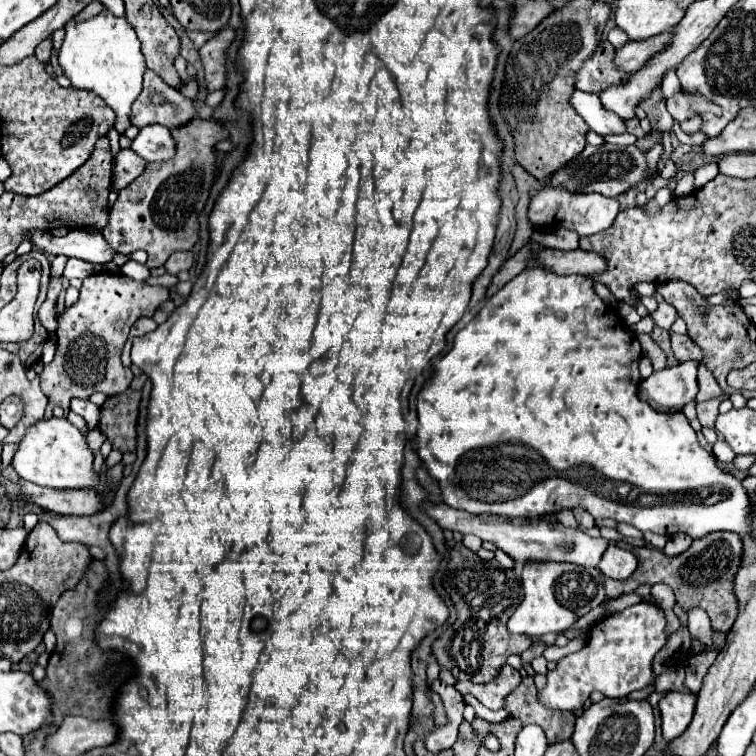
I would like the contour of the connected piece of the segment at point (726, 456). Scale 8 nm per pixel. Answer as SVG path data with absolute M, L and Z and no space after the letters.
M717 439L717 443L713 445L713 453L715 453L715 457L719 459L719 461L723 461L723 463L731 463L737 455L735 455L735 451L729 447L729 443L725 441L725 439Z

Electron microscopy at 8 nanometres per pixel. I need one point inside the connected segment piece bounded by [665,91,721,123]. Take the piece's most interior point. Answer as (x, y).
(680, 106)

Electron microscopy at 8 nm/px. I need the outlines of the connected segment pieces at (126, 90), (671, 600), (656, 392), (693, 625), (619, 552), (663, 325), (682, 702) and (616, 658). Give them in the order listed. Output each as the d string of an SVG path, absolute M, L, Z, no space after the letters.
M105 9L89 21L69 21L65 31L67 35L59 51L59 65L71 79L73 87L91 89L103 97L103 101L117 113L115 129L123 135L131 125L131 105L141 93L141 79L147 69L135 29L125 21L125 17L115 17Z
M655 583L651 595L655 597L655 601L659 603L659 607L661 607L663 611L665 611L665 609L673 609L673 605L677 603L673 589L671 589L669 585L665 585L665 583Z
M687 361L651 373L639 383L639 397L659 412L677 412L697 395L697 363Z
M691 609L689 633L691 633L691 639L699 641L705 649L713 647L713 629L711 629L709 617L707 617L707 613L703 613L703 609Z
M611 543L599 561L599 571L611 579L627 579L635 571L635 565L637 557L629 549L621 549Z
M661 301L659 307L651 313L651 317L655 321L655 327L659 327L659 329L671 329L671 323L675 321L677 313L675 313L673 305L667 305L665 301Z
M671 691L659 701L661 721L663 721L663 737L667 741L677 739L691 723L695 711L697 697L691 693Z
M641 601L603 617L589 629L587 643L579 651L559 659L557 667L547 673L547 685L539 691L539 703L547 709L573 711L583 707L593 691L601 691L605 697L625 697L643 689L653 681L651 663L665 643L665 615L651 603Z

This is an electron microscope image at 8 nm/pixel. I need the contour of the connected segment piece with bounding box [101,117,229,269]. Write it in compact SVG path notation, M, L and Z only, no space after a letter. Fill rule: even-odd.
M193 119L185 127L171 129L177 143L177 153L165 163L147 163L147 169L119 191L111 209L109 225L101 231L103 237L119 253L147 251L149 269L165 265L173 251L191 249L199 239L199 215L209 199L209 189L215 179L215 145L229 137L223 123L217 119Z

